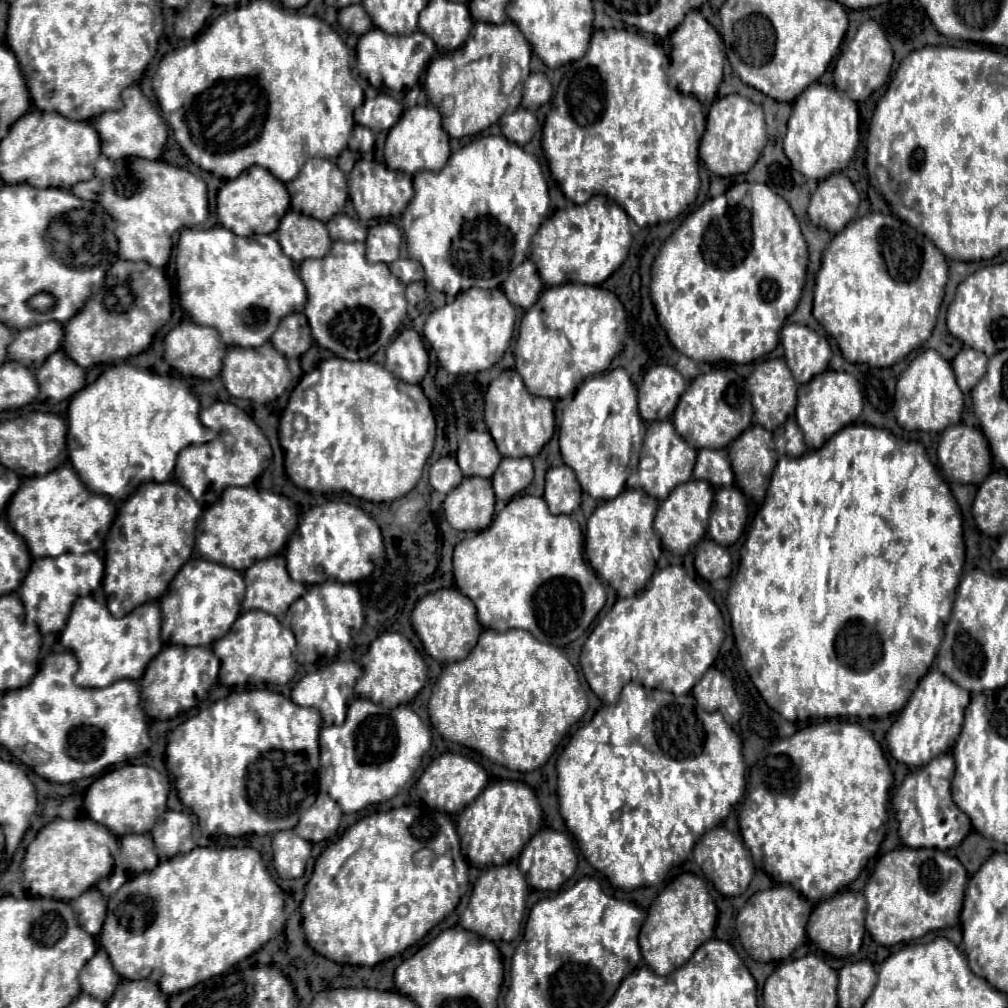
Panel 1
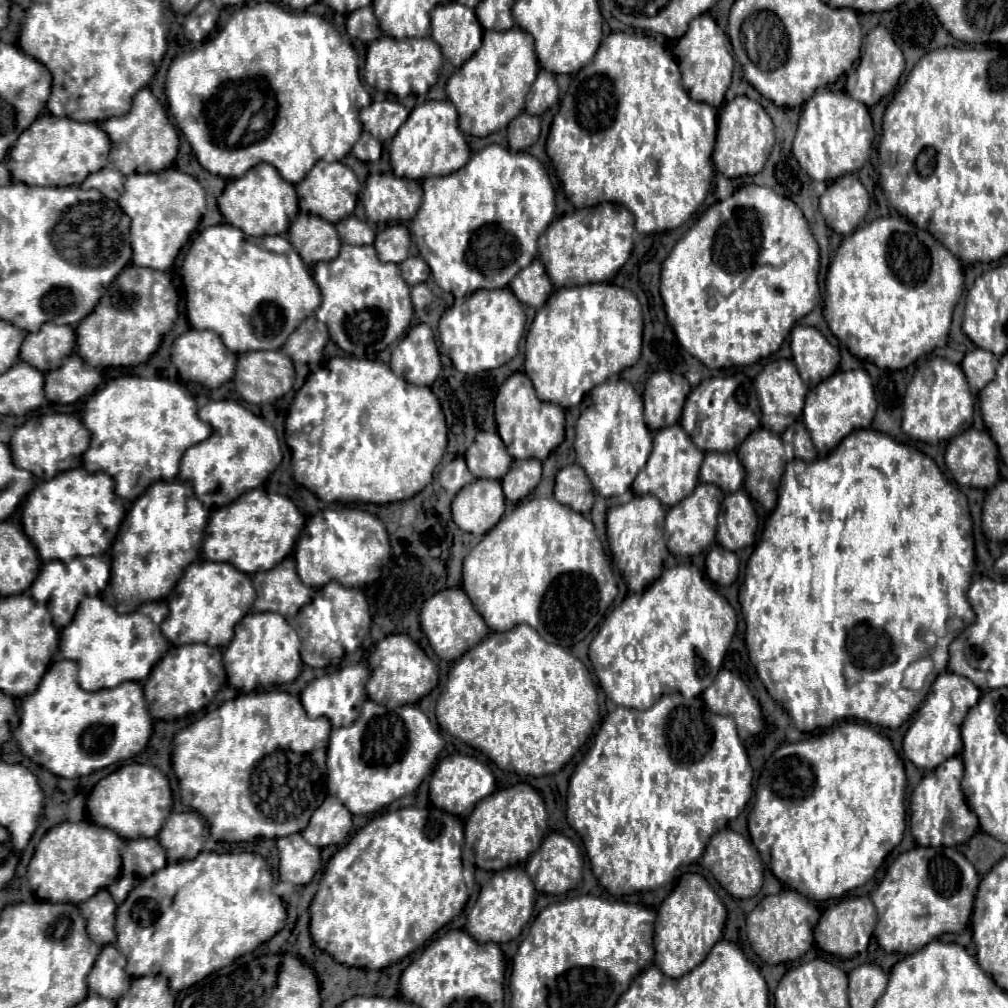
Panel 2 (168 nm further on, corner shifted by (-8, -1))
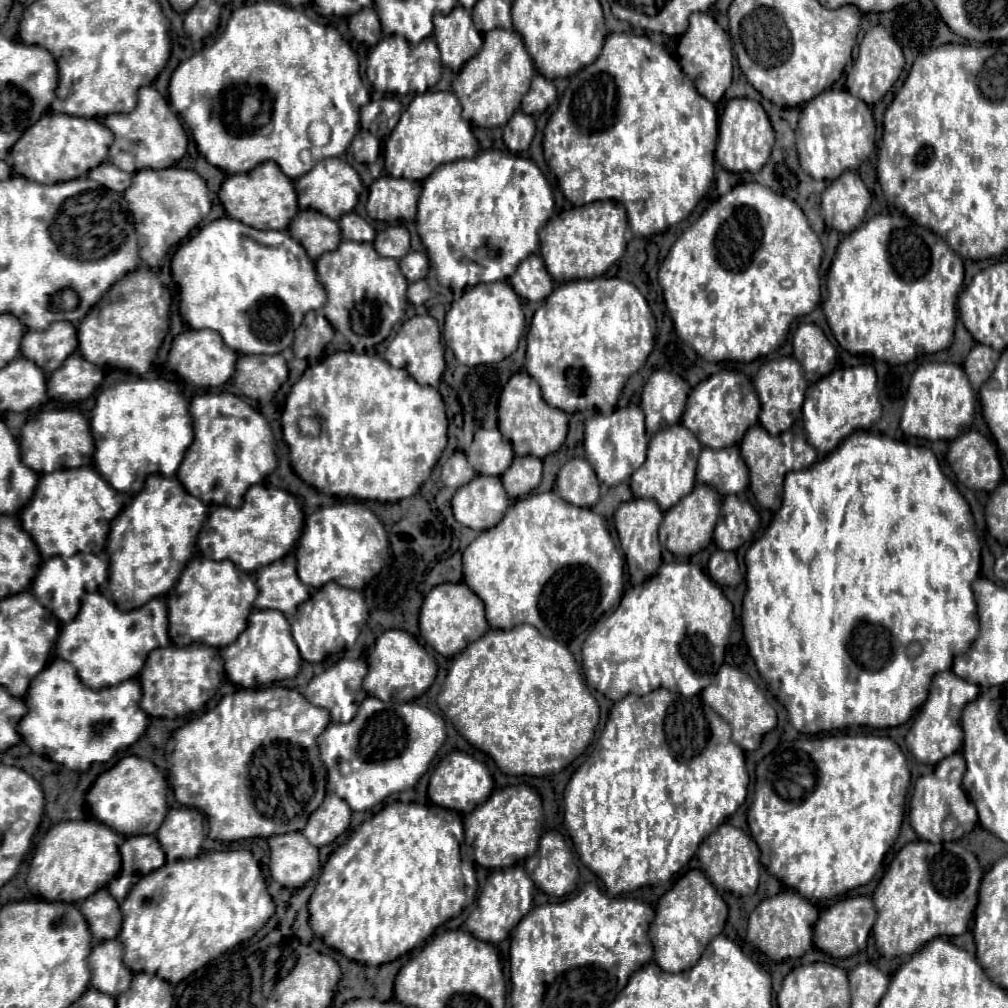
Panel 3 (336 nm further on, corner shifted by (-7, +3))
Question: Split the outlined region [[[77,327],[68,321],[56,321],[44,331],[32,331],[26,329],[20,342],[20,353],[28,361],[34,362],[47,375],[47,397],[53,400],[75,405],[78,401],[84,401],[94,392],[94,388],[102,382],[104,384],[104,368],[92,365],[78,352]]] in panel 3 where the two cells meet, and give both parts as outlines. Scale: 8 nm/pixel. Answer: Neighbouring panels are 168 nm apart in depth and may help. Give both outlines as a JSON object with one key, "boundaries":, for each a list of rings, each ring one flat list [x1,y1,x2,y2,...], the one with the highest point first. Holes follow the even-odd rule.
{"boundaries":[[[56,321,50,324,50,327,44,331,32,331,26,329,24,337,20,342,20,353,24,358,28,358,28,361,34,362,36,365,44,371,44,375,50,375,53,370,63,366,68,356,72,353,78,352,77,341,77,327,68,321]],[[72,353,63,362,63,366,48,375,47,397,75,405,87,399,100,382,104,384,104,372,104,368,92,365,81,353]]]}

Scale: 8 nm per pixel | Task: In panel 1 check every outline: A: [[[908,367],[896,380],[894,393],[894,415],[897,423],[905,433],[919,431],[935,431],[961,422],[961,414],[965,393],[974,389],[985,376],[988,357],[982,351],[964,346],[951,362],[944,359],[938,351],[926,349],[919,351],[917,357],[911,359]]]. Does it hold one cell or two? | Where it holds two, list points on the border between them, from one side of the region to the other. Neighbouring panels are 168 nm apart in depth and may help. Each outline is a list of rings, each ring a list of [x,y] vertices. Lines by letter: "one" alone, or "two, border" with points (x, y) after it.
A: two, border (950, 362), (949, 364), (954, 373), (956, 383), (964, 393)

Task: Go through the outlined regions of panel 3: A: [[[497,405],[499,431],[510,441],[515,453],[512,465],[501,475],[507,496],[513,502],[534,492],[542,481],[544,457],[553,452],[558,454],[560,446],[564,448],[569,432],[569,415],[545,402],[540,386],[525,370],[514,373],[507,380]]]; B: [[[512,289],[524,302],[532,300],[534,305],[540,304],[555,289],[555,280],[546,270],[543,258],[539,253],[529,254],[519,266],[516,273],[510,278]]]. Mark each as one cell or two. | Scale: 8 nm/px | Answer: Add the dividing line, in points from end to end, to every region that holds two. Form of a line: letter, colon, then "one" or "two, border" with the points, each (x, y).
A: two, border (515, 455), (530, 454), (542, 459)
B: one

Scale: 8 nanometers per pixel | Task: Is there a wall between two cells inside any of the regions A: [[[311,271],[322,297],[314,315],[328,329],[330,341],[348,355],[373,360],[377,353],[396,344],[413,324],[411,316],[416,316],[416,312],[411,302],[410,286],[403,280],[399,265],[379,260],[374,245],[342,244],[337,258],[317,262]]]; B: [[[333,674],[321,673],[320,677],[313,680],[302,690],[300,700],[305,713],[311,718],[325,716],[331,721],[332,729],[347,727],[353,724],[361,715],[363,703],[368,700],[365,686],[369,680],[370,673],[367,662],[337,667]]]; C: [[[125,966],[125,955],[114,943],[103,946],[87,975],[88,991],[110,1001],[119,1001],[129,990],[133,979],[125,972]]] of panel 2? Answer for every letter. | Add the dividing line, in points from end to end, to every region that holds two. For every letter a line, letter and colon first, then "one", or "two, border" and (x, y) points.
A: one
B: one
C: one

